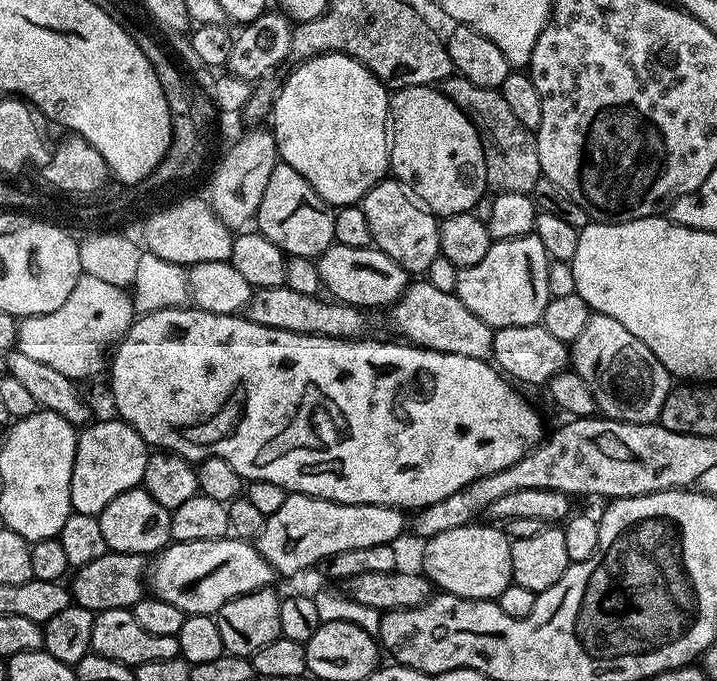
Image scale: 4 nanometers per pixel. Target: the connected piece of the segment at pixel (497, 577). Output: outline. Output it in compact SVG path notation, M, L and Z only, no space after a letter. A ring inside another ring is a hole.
M480 523L458 526L458 530L446 530L423 541L422 572L440 592L449 592L452 596L461 596L467 600L495 601L502 594L502 590L506 590L512 583L512 540L503 527Z

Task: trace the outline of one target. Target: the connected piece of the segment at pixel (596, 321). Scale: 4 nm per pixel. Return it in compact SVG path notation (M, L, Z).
M599 314L592 315L582 334L578 334L578 338L570 345L570 368L589 387L593 402L596 403L595 411L609 420L621 420L631 424L657 423L662 402L666 402L668 393L674 387L673 377L668 375L666 366L662 366L662 362L654 358L654 354L645 344L638 342L638 338L634 338L634 334L630 334L630 330L622 326L622 322L614 322L614 318Z

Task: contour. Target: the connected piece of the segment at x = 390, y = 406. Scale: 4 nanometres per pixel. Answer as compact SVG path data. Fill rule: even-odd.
M195 306L158 310L157 312L150 313L149 316L140 316L139 319L133 323L130 331L124 335L124 339L116 345L114 351L111 353L110 372L112 368L112 400L116 403L115 415L119 417L119 419L128 423L128 425L134 430L138 430L138 434L142 437L145 444L151 446L153 449L173 452L179 456L185 456L185 458L193 462L199 462L206 458L210 458L211 456L226 458L226 462L230 462L230 466L234 466L234 470L238 470L238 474L243 476L245 481L248 482L254 480L274 482L274 486L282 486L285 492L289 494L316 496L320 500L333 500L339 504L381 504L382 506L390 506L391 508L399 508L401 510L409 510L408 508L412 508L411 510L419 510L426 506L430 506L434 502L442 502L442 498L450 498L450 494L454 494L454 490L462 490L462 486L466 486L470 482L474 482L486 474L494 474L498 470L506 470L510 466L514 466L525 454L532 451L533 448L541 443L546 428L543 428L543 426L540 425L539 414L515 392L517 389L513 387L513 385L509 383L509 381L505 379L505 377L501 375L501 373L497 371L488 360L466 358L462 354L433 352L430 348L413 346L407 342L399 342L400 344L383 344L380 340L372 339L376 338L365 338L362 340L331 340L328 336L303 336L297 332L274 330L270 326L258 326L240 314L235 316L210 314L209 312L203 312L202 309Z

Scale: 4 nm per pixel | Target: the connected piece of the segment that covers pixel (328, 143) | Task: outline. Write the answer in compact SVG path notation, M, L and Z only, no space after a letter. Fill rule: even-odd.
M327 52L321 56L311 56L309 60L301 60L295 65L296 69L289 74L281 86L280 92L275 93L270 113L270 131L276 140L276 151L279 159L285 164L289 164L310 186L314 186L316 191L326 203L333 206L352 206L363 201L364 196L379 180L385 179L390 168L390 92L383 82L374 75L366 66L362 66L354 58L343 56L337 52Z

